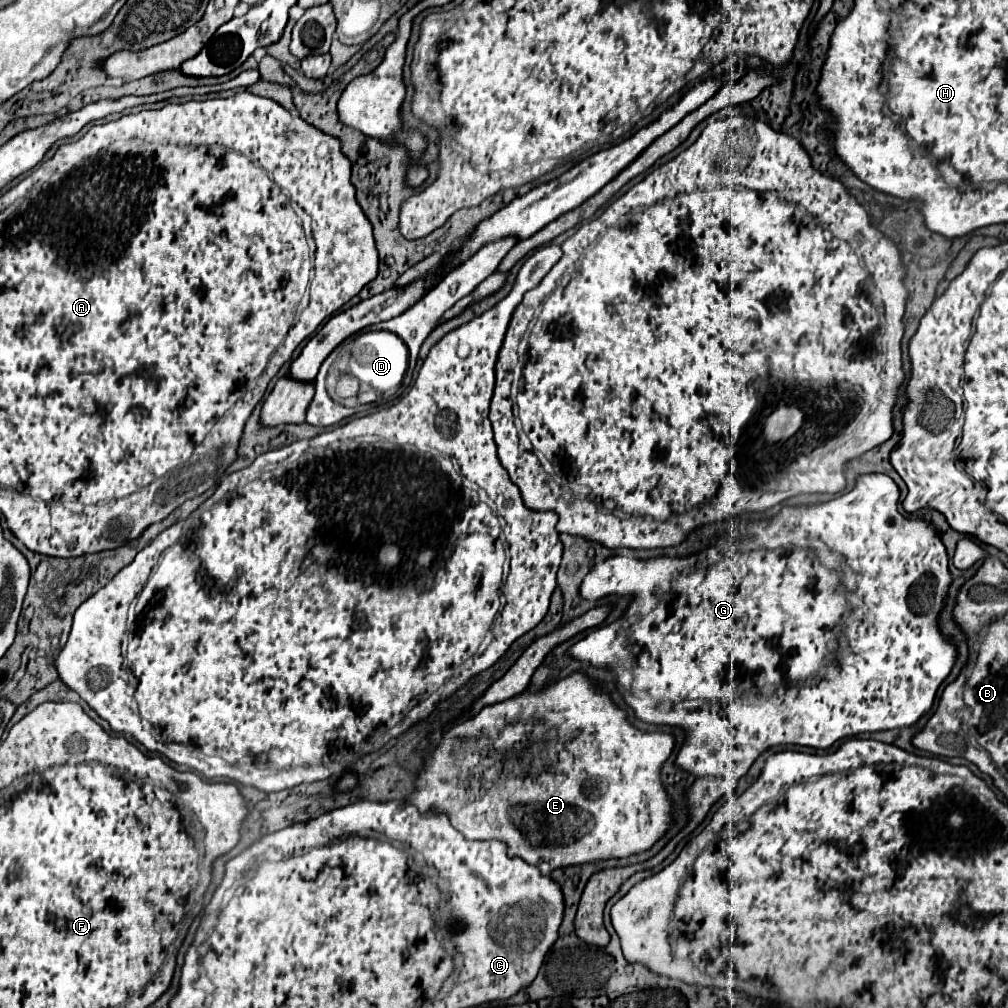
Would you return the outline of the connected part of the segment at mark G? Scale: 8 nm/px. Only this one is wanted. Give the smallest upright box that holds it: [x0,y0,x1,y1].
[565,473,957,781]

